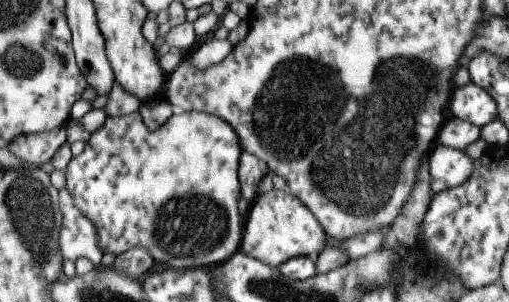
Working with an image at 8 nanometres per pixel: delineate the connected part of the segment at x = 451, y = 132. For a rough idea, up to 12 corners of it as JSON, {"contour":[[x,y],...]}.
{"contour":[[447,116],[435,145],[464,149],[480,137],[480,128]]}

